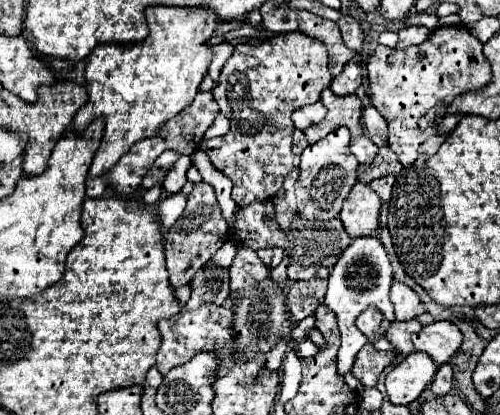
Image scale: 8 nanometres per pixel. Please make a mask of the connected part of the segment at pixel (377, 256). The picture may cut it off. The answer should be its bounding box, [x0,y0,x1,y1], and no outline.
[326,236,394,376]

